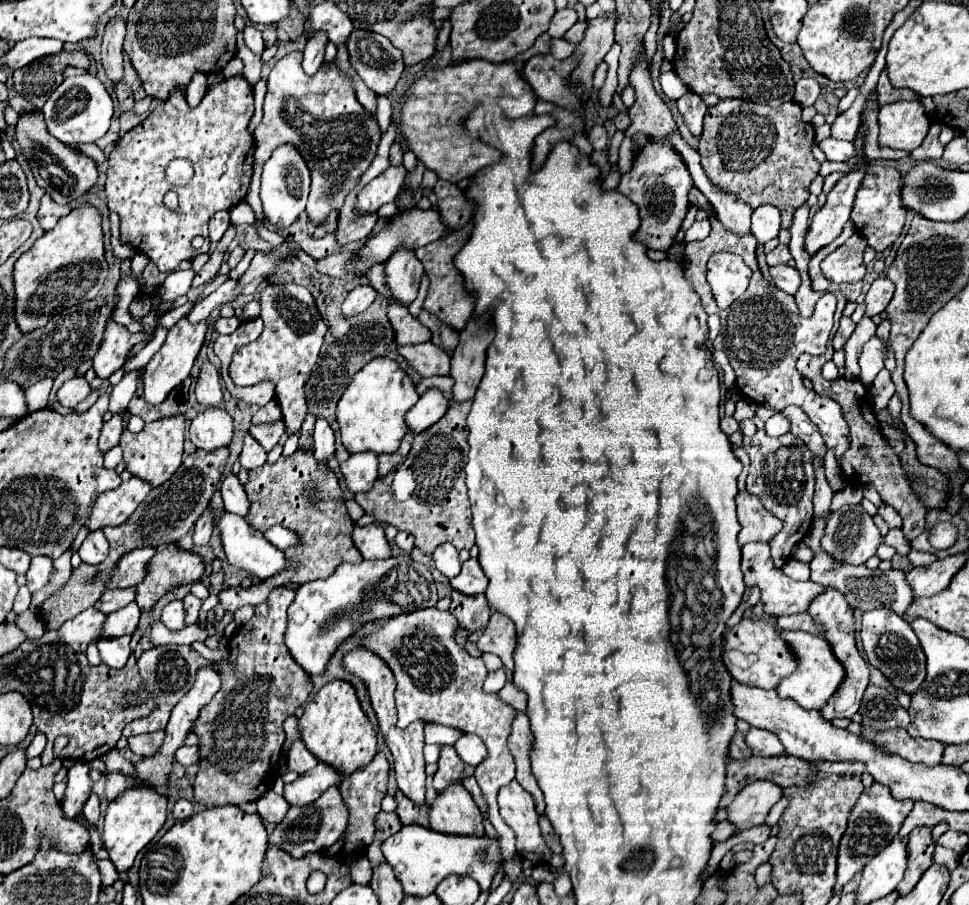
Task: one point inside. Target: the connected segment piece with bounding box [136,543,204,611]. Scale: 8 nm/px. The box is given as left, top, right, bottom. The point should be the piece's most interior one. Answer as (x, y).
(171, 566)

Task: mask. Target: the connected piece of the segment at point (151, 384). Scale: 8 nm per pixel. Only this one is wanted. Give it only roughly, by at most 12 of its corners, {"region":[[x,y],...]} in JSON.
{"region":[[182,317],[144,371],[144,397],[158,405],[180,385],[210,321]]}

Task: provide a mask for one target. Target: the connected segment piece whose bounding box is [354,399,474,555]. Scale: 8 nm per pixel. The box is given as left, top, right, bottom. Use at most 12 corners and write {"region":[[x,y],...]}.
{"region":[[472,399],[354,495],[432,555],[474,545],[464,473]]}

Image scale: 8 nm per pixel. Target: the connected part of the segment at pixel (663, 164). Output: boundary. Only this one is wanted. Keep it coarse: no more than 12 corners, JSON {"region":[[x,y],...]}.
{"region":[[648,139],[616,191],[640,209],[634,239],[668,251],[692,177],[668,141]]}

